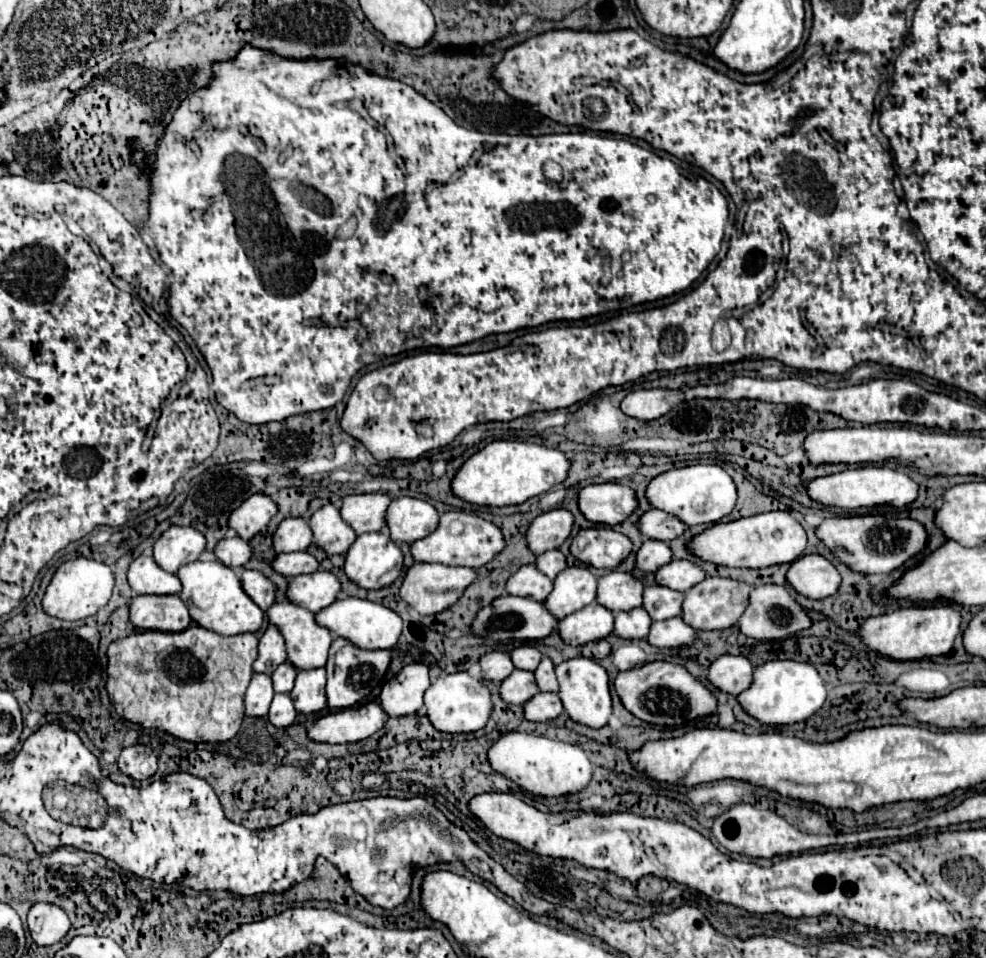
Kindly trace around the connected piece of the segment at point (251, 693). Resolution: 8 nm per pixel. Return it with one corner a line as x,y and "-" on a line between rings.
253,674
249,688
245,692
245,714
261,718
267,714
269,704
273,700
273,684
267,674

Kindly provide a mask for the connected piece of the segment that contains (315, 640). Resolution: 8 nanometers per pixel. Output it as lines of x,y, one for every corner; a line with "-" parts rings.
275,602
267,610
269,622
279,628
279,632
285,638
287,646
287,660
297,668
297,670
313,670
313,668
323,668
327,662
327,650
333,642
333,636
327,628
321,628
313,614
301,606
295,606
291,602

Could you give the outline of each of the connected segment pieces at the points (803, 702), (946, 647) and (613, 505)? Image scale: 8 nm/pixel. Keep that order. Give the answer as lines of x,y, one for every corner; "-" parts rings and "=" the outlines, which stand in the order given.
771,660
761,666
755,666
755,678
743,694
737,696
743,710
763,722
763,724
795,724
811,714
815,714
827,698
825,684
815,670
815,666
807,662
795,662
795,660
=
939,604
939,606
909,606
899,608
875,618
867,618
863,626
859,626
857,634
863,644
893,660
921,660
931,656
943,656
953,648
953,640
961,630
961,616
953,606
=
589,484
577,496
581,514
593,524
621,524
635,508
637,500
631,488
623,484

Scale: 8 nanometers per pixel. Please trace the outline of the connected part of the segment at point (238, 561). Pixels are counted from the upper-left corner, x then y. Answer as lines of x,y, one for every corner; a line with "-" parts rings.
239,536
235,538
223,538
215,544
213,554
219,562
223,562
225,566
231,566
233,570
239,570
241,566
245,566
251,558
251,546
249,542
241,540

